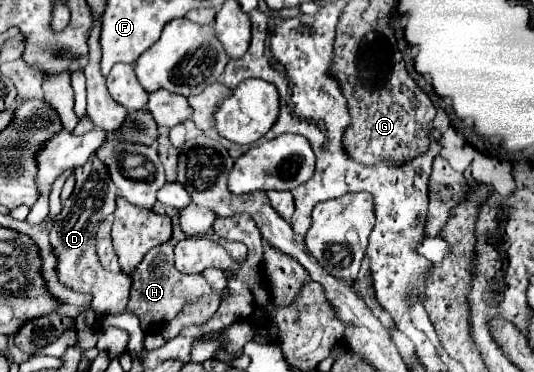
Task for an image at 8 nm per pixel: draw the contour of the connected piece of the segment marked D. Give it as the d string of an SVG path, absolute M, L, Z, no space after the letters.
M89 156L87 164L75 170L75 190L63 202L63 210L57 216L57 224L49 232L49 244L57 258L57 278L63 286L81 292L93 294L93 308L97 314L121 314L125 312L129 300L131 280L123 274L113 274L105 270L97 258L95 248L95 232L97 226L115 210L117 188L109 180L109 172L105 172L105 164L97 162L95 156Z

